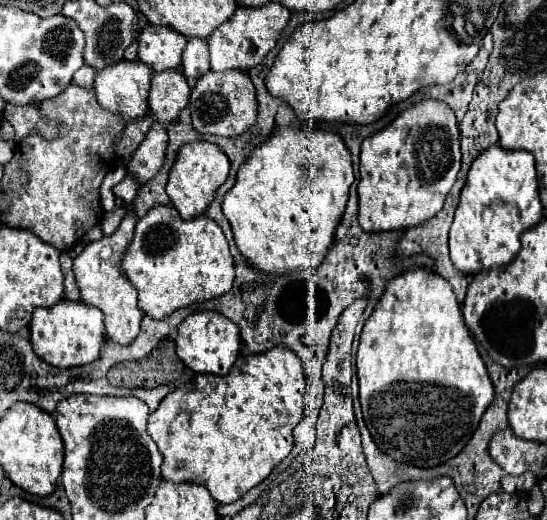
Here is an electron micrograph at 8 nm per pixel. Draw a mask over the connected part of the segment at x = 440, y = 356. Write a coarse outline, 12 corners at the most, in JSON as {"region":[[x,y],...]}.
{"region":[[385,284],[355,364],[397,462],[457,456],[493,384],[451,284]]}

